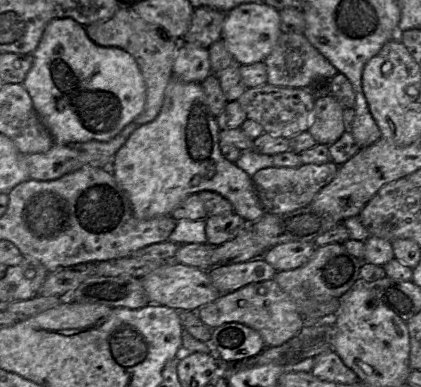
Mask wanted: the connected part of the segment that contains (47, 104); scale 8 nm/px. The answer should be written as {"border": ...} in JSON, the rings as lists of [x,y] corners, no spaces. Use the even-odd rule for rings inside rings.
{"border":[[[72,18],[51,20],[32,56],[33,65],[22,85],[27,90],[40,121],[54,139],[54,144],[109,141],[132,123],[144,109],[146,84],[133,56],[118,47],[98,46],[88,37],[85,26]]]}

